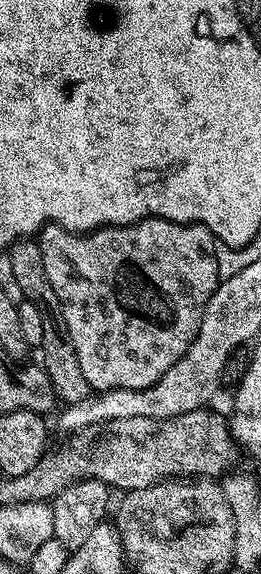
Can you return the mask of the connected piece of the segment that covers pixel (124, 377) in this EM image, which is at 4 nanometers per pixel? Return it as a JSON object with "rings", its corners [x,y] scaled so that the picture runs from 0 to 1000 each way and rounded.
{"rings":[[[556,378],[544,385],[521,385],[510,392],[414,392],[387,399],[352,399],[345,406],[268,406],[230,392],[169,392],[142,408],[142,422],[157,437],[157,451],[172,458],[172,479],[188,479],[188,493],[203,493],[203,507],[226,523],[226,544],[241,556],[241,571],[257,575],[257,589],[280,598],[295,611],[295,632],[310,632],[310,648],[326,652],[326,667],[349,671],[352,679],[398,678],[563,678],[739,598],[739,591],[762,575],[762,564],[778,554],[778,538],[820,514],[828,500],[843,493],[839,460],[824,449],[824,411],[778,392],[713,392],[613,378]]]}

